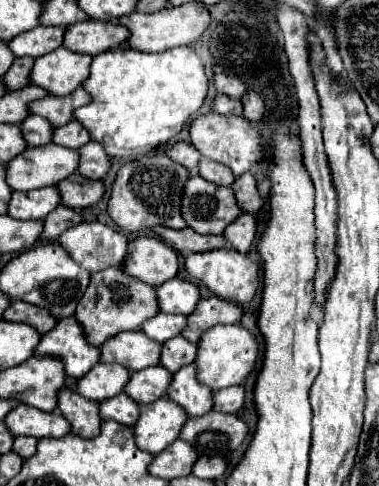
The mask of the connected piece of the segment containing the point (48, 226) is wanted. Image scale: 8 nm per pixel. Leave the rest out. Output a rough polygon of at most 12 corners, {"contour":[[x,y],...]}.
{"contour":[[57,206],[43,220],[41,240],[55,240],[81,222],[81,214]]}

